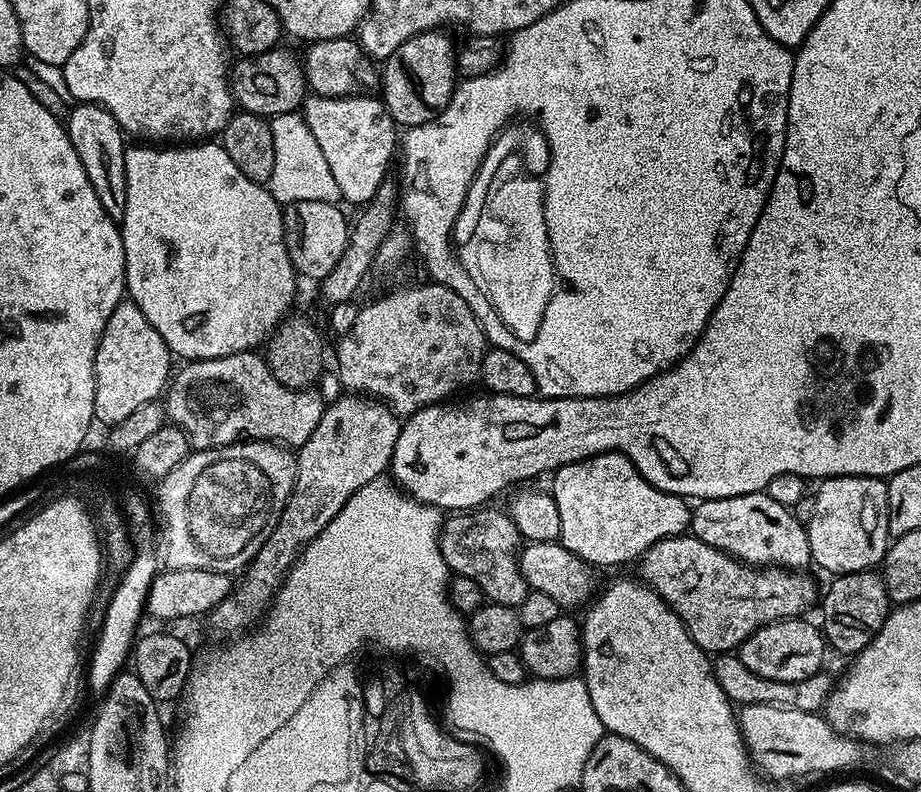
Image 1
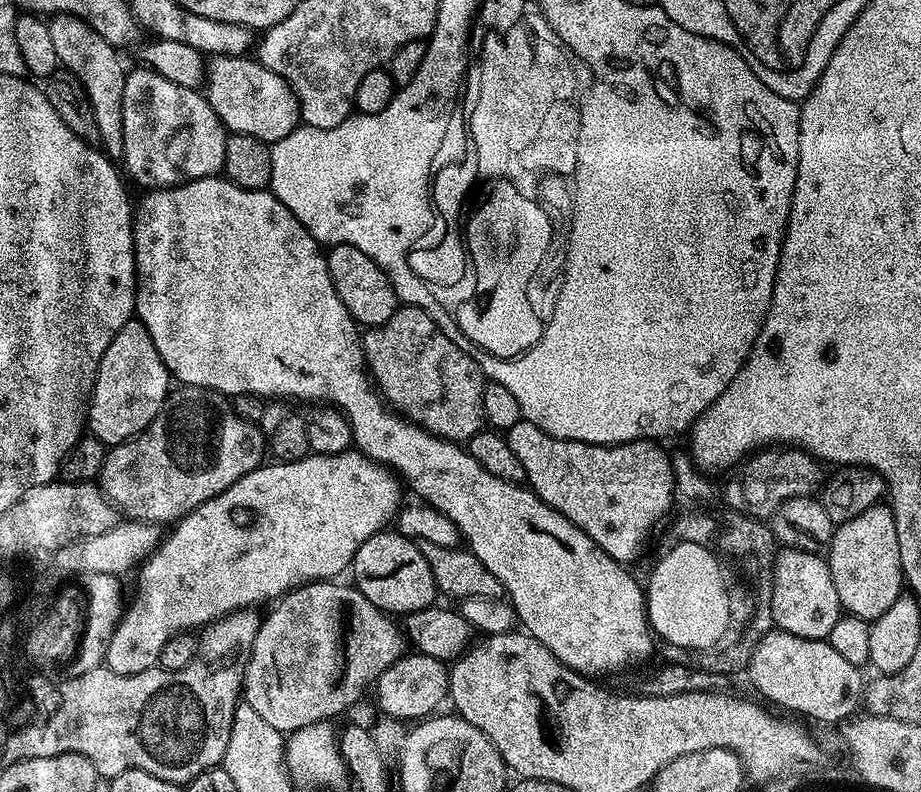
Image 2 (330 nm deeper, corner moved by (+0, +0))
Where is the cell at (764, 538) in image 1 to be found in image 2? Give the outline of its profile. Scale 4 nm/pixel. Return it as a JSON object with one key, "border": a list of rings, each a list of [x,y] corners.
{"border":[[[784,548],[777,551],[772,569],[772,623],[781,632],[798,634],[798,638],[827,640],[834,622],[842,615],[838,590],[830,578],[827,559],[823,555]]]}

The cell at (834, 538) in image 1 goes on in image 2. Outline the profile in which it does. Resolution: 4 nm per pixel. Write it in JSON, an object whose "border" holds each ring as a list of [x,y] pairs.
{"border":[[[887,503],[870,506],[862,510],[858,518],[835,525],[826,559],[830,578],[834,578],[834,590],[838,590],[841,609],[849,616],[869,622],[877,620],[902,595],[905,582],[902,562],[898,562],[898,530]]]}

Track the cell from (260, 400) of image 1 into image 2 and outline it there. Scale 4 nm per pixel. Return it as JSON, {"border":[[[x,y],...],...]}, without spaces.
{"border":[[[187,386],[177,389],[169,391],[162,410],[144,432],[105,451],[98,487],[127,519],[171,525],[202,502],[221,496],[265,459],[264,433],[253,421],[243,420],[219,392]]]}

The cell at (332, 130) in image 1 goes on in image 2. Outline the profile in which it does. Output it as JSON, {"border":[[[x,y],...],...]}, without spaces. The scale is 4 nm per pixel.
{"border":[[[213,56],[206,64],[206,83],[203,85],[203,95],[207,96],[214,114],[224,123],[229,133],[241,132],[247,136],[253,136],[271,146],[277,140],[286,138],[301,123],[300,107],[296,101],[296,95],[292,87],[288,85],[274,70],[266,70],[255,59],[250,60],[245,56]]]}

